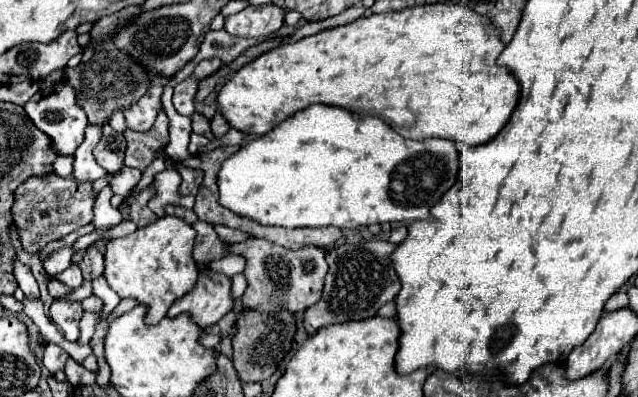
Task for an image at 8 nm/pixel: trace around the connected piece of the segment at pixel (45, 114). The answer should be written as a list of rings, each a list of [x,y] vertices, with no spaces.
[[[55,83],[49,93],[47,91],[39,91],[25,105],[25,111],[31,117],[31,121],[37,125],[37,129],[43,131],[51,139],[51,149],[57,155],[61,155],[61,157],[73,157],[75,155],[75,149],[81,145],[83,135],[85,135],[87,117],[83,113],[83,109],[77,105],[75,93],[73,93],[73,89],[69,85]]]

